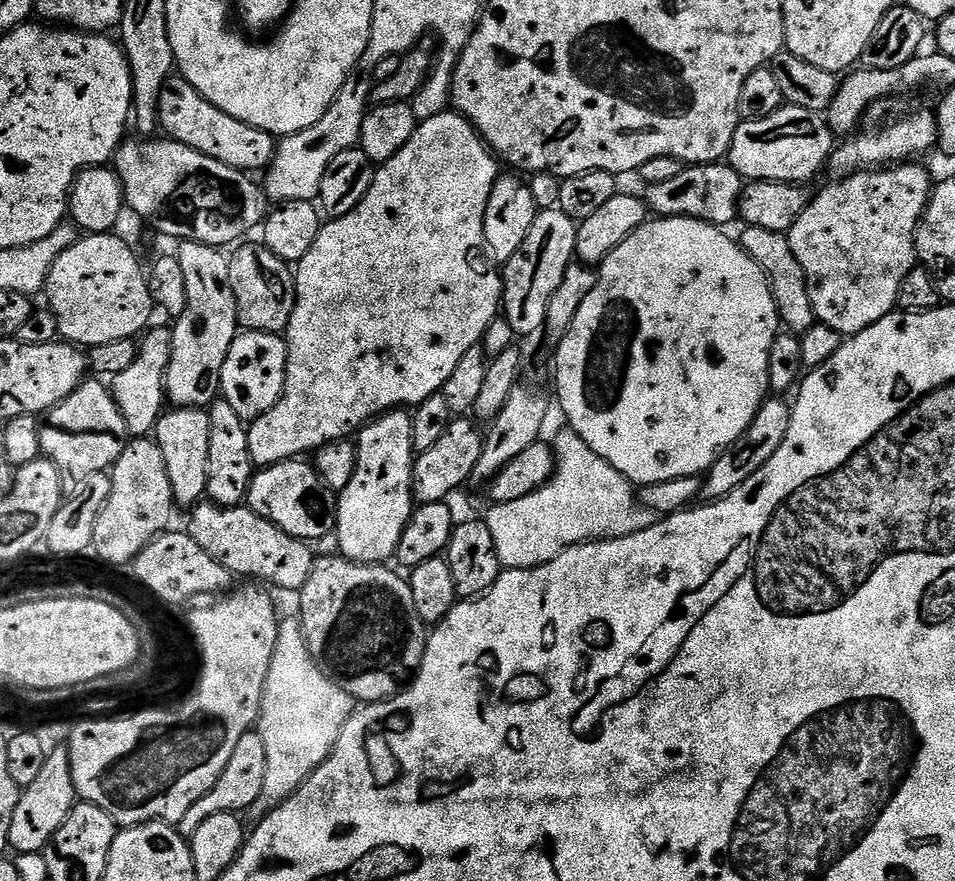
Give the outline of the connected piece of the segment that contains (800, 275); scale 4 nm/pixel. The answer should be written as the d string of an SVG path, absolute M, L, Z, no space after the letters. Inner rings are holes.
M762 226L745 227L744 233L738 236L738 243L754 262L766 274L770 282L772 297L780 315L780 323L789 332L803 334L817 323L816 311L810 302L810 290L806 282L806 274L802 266L798 266L798 258L794 258L794 250L790 246L787 235L774 230L762 230Z

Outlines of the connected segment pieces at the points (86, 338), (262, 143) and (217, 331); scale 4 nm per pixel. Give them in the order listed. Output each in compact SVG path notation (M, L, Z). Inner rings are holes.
M88 234L77 239L56 259L48 275L46 304L56 315L60 336L88 350L102 342L139 337L154 313L145 265L140 265L135 250L116 235Z
M173 75L164 83L160 95L160 128L171 139L182 142L210 158L218 158L218 162L226 162L226 166L234 166L240 172L259 173L267 169L276 156L277 137L268 132L258 130L246 122L238 122L238 118L230 118L218 106L211 104L183 76Z
M193 240L181 243L179 247L178 255L182 262L182 270L186 274L186 306L171 325L172 349L170 350L170 366L166 370L164 390L167 399L175 407L207 409L208 403L220 396L222 366L226 366L226 354L230 354L230 346L238 335L236 299L234 290L230 290L229 257L223 256L225 253L219 248L199 244Z

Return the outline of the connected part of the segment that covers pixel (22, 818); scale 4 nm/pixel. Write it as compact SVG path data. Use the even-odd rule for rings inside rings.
M67 747L52 748L49 751L38 778L30 782L28 788L20 793L20 801L14 810L14 818L10 818L10 834L8 846L13 853L17 852L43 852L48 847L58 826L66 822L70 810L78 802L74 778L70 770L70 758Z

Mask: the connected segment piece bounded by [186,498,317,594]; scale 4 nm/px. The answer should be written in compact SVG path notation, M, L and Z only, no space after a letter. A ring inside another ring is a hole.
M205 498L195 505L187 516L188 535L192 536L194 542L198 542L198 546L202 546L202 550L211 554L224 569L231 572L233 577L248 576L244 578L263 582L273 589L285 588L292 594L299 593L306 578L310 578L310 570L317 559L312 553L313 545L307 540L299 540L286 534L286 530L262 518L252 508L227 508Z

